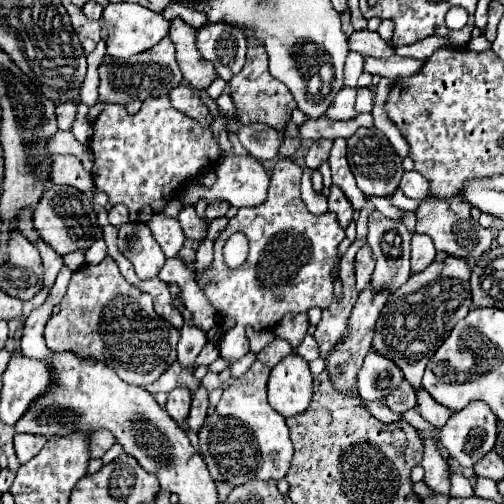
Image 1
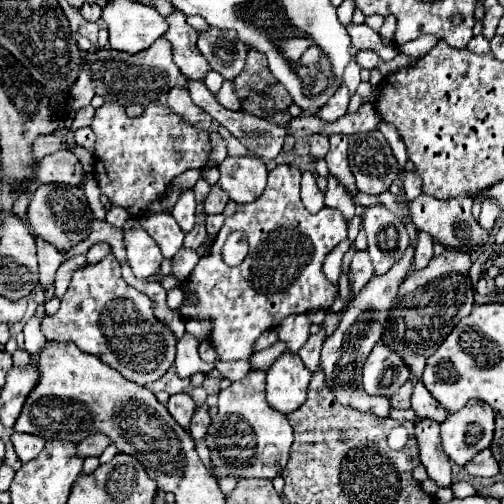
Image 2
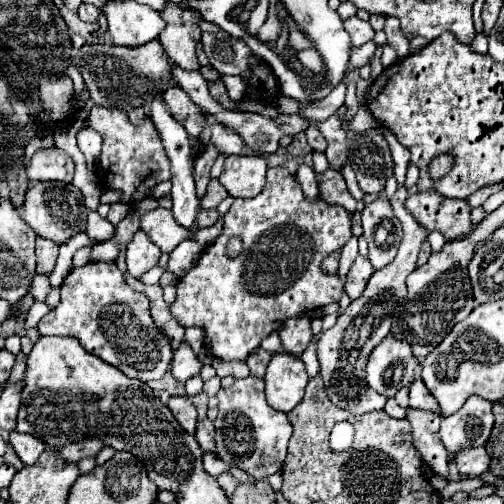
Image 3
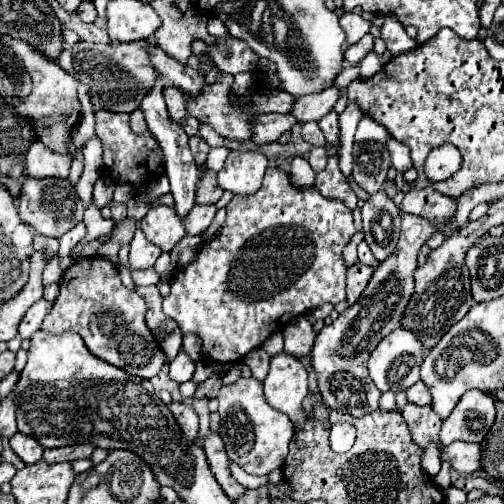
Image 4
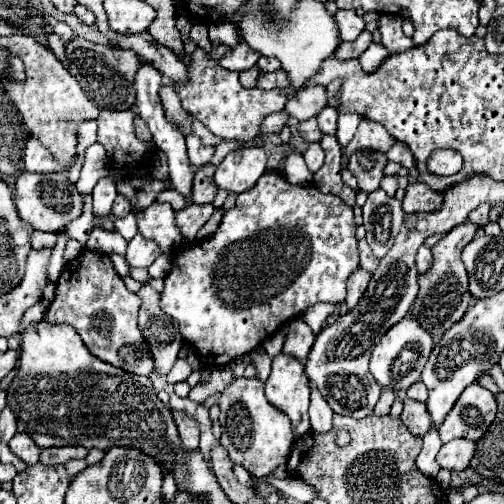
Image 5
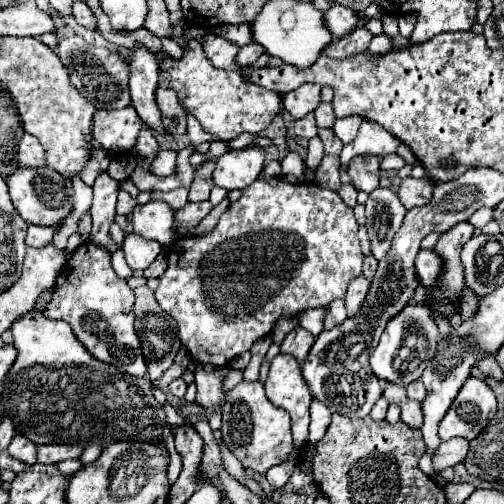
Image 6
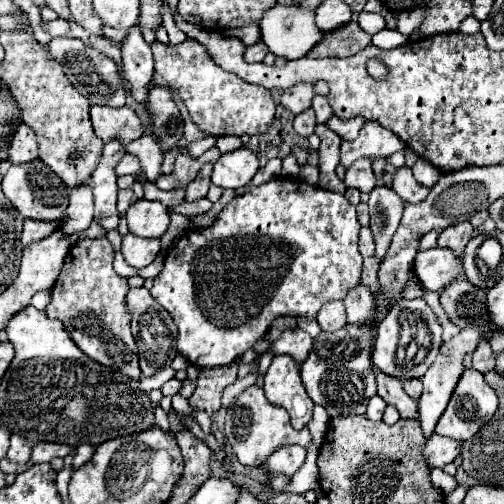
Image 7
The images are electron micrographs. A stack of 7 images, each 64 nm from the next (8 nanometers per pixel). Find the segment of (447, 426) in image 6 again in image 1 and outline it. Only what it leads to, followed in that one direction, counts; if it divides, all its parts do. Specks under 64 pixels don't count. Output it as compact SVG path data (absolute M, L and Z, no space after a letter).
M472 402L448 418L448 424L440 430L440 438L452 460L462 468L472 468L496 442L496 414L484 402Z

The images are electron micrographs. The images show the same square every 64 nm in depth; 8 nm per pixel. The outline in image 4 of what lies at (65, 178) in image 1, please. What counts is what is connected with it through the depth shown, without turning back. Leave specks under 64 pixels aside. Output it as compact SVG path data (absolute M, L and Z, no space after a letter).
M36 140L26 152L26 174L34 178L46 178L46 176L66 178L70 162L72 162L70 156L60 156L48 150L44 144L40 144L40 140Z

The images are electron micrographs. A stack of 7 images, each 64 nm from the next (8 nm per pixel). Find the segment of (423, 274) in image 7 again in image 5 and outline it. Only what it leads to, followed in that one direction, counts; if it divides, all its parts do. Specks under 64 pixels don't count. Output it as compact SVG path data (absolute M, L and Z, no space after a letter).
M420 246L418 254L416 254L416 268L420 274L428 272L428 266L432 266L432 254L428 246Z

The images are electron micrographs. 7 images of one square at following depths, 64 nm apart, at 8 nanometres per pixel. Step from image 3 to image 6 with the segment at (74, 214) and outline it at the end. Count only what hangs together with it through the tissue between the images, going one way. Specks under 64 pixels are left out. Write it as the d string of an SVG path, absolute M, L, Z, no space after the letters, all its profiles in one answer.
M16 168L8 176L8 192L16 212L28 224L42 224L42 226L58 226L62 220L72 212L72 184L64 180L52 168Z

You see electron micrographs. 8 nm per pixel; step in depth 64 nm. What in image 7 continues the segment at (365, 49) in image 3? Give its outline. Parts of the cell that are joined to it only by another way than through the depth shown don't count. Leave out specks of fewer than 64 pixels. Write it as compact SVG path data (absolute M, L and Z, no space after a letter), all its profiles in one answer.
M348 22L336 32L324 32L324 40L316 44L316 50L308 52L312 58L348 58L370 44L370 34L366 34L358 22Z

